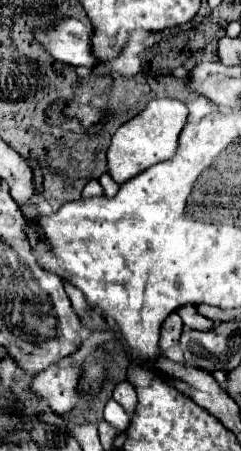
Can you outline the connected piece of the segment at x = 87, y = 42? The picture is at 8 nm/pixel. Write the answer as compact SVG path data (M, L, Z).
M61 20L53 28L39 32L37 40L51 52L55 60L73 64L73 66L95 66L99 60L93 54L91 46L93 26L79 20Z

